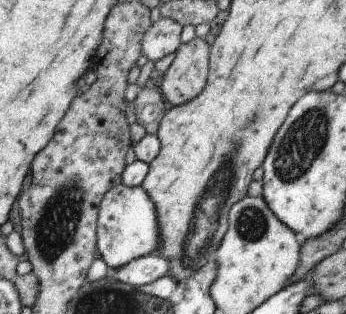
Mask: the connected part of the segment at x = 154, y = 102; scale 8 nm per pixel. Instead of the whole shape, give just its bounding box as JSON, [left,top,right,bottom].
[134,87,169,135]

